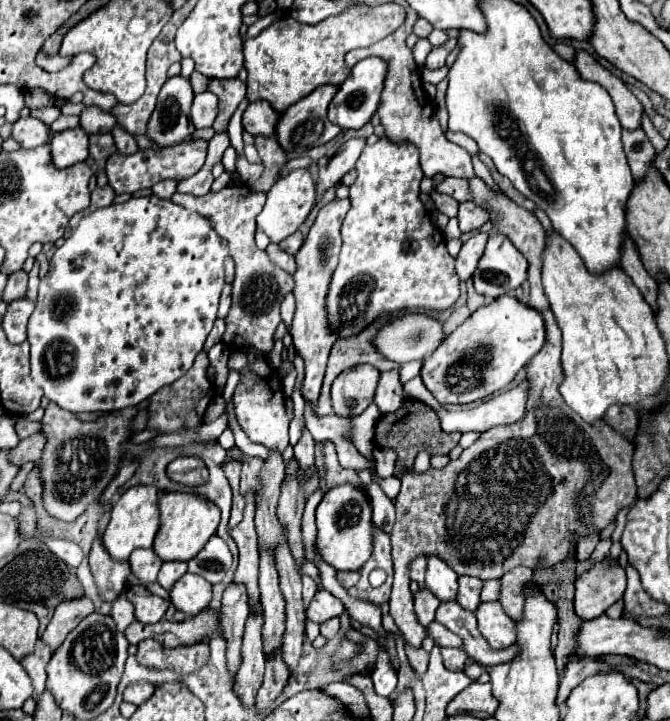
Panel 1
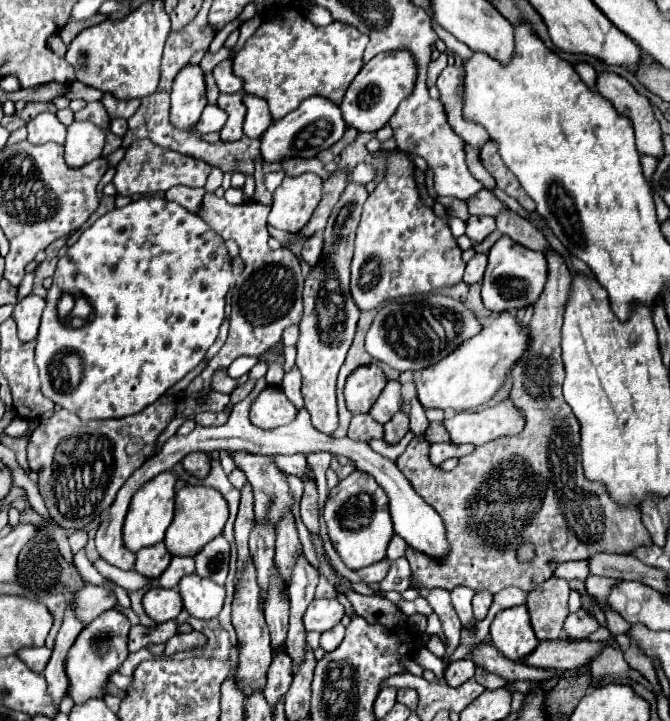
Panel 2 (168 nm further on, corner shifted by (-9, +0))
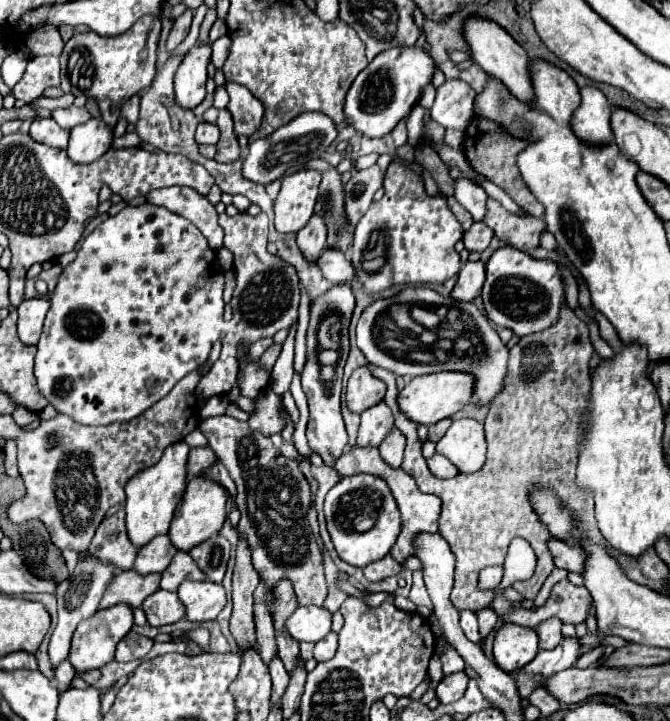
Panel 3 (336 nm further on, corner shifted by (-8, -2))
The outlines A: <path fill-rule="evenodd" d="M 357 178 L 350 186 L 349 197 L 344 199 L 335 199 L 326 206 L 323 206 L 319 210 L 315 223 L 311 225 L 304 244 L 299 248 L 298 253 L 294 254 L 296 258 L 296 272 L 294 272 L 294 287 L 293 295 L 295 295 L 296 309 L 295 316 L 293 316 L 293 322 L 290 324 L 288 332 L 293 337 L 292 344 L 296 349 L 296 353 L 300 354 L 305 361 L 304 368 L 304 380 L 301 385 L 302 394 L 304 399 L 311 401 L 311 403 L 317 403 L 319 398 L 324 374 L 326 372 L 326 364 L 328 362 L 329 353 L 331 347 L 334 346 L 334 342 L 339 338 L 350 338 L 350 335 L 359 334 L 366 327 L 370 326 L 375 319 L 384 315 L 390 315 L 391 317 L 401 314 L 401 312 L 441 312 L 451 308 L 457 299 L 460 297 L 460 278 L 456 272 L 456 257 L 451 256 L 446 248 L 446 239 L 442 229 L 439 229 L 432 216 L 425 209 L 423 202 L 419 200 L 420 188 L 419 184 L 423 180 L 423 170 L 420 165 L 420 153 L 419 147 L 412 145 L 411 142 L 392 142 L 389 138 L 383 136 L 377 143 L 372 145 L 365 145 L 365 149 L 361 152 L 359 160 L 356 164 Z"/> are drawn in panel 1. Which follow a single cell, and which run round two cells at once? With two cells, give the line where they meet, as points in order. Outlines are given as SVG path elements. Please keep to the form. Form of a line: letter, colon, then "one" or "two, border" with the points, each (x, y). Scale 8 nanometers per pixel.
A: two, border (347, 197), (350, 207), (339, 229), (339, 256), (325, 297), (326, 322), (336, 338)

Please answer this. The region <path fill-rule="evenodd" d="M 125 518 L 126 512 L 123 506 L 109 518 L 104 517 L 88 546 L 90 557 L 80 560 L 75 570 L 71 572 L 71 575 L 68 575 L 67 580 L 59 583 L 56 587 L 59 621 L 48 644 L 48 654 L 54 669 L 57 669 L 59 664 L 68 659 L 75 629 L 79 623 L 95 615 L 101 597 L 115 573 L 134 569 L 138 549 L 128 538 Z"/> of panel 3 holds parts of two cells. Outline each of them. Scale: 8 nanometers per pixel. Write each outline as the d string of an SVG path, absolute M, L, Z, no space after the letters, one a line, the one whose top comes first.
M121 506L117 512L104 517L88 546L90 556L115 567L116 571L134 569L138 549L126 532L126 512Z
M93 556L80 560L71 575L68 575L67 580L61 582L56 587L56 596L58 603L59 621L51 634L51 641L48 646L48 654L52 664L52 668L57 669L59 664L68 659L71 649L72 637L79 623L84 622L90 616L94 616L99 607L99 602L107 585L117 573L115 567Z

